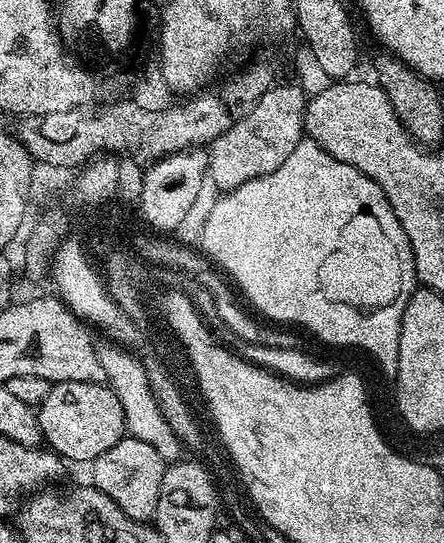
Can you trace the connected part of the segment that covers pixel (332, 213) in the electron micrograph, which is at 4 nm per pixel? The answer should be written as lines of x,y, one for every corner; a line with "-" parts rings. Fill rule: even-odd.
304,139
276,171
219,197
202,225
200,249
237,286
241,296
246,296
267,322
307,329
330,345
351,345
371,353
386,377
393,379
400,351
400,323
416,274
408,235
404,235
384,191
354,165
340,163
314,141

